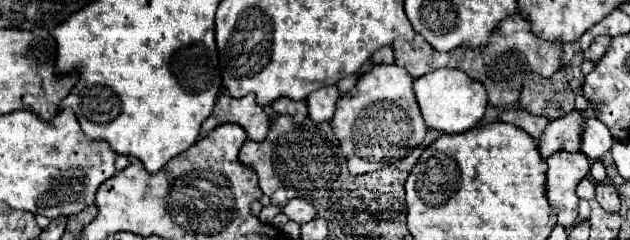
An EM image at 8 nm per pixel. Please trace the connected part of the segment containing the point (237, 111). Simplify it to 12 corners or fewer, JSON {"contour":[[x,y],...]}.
{"contour":[[221,92],[201,136],[227,122],[247,138],[263,140],[269,118],[253,94],[231,98]]}

